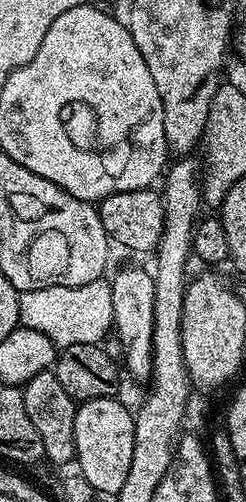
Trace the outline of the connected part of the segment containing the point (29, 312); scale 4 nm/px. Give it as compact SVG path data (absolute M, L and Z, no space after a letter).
M104 277L90 281L90 285L21 291L19 326L46 333L46 337L50 337L50 341L54 341L60 349L100 343L113 330L114 301L110 301L111 292L111 282Z

